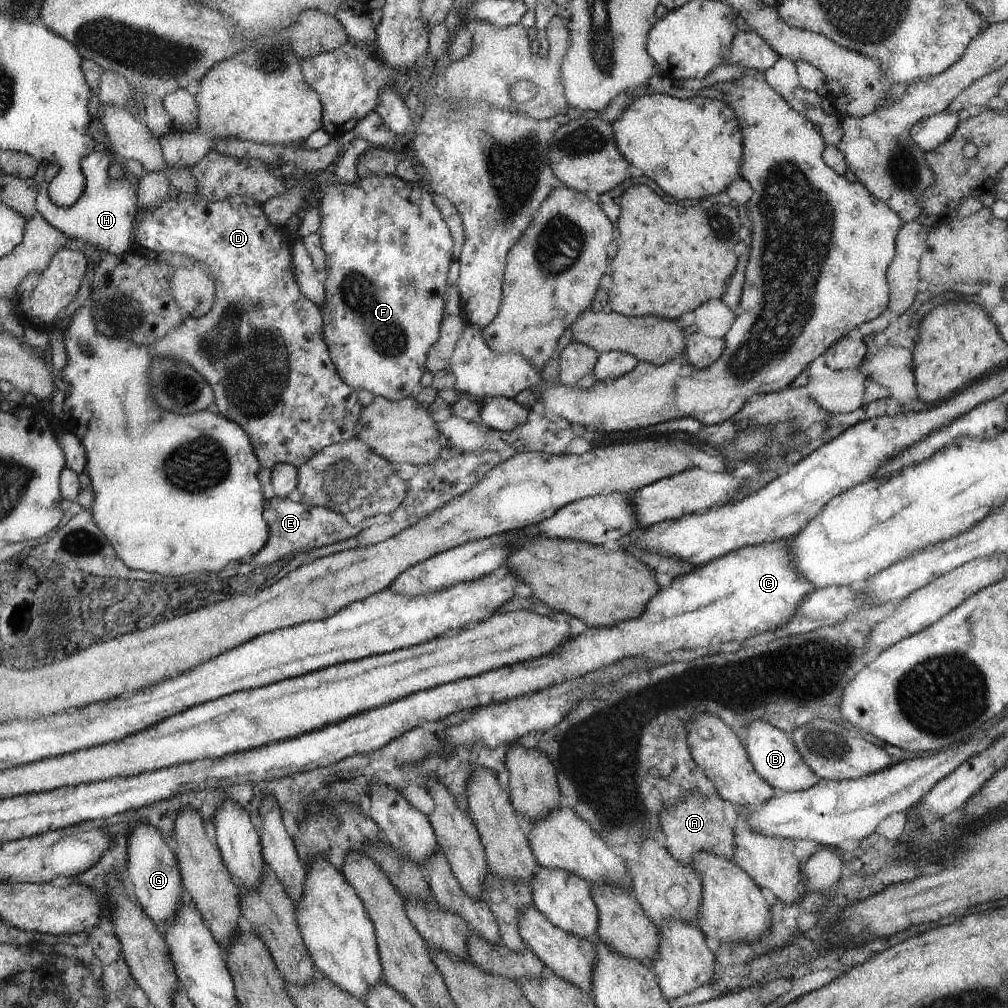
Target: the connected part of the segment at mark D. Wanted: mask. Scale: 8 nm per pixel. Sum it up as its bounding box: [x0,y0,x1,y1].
[134,192,362,470]

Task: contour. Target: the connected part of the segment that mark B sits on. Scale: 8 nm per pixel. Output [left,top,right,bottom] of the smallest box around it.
[742,722,816,793]

